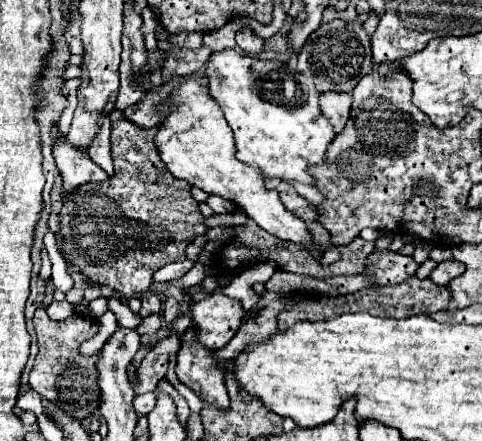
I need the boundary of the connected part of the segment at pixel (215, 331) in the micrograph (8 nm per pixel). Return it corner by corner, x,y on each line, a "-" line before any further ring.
216,289
212,295
192,305
192,323
202,345
216,351
228,345
236,335
244,313
240,301
234,301
224,295
222,289

